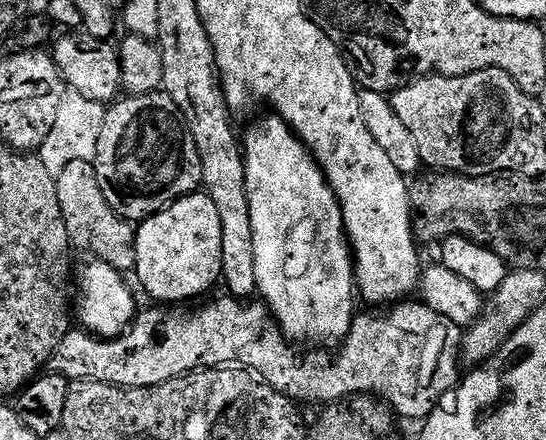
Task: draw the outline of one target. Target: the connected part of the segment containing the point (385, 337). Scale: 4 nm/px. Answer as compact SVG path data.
M225 298L214 299L190 312L182 311L186 309L158 309L162 311L146 311L143 315L141 312L114 339L100 339L85 329L72 329L66 334L64 341L56 345L56 353L52 353L48 364L49 370L71 381L100 381L113 387L151 387L189 375L191 371L237 365L239 368L249 369L272 389L302 405L310 402L327 405L347 396L365 393L377 396L389 404L395 416L403 415L406 419L418 419L417 421L425 421L434 412L440 397L444 397L444 393L457 387L460 382L458 363L463 358L463 328L448 321L448 317L437 315L429 305L421 301L399 301L383 310L386 311L383 315L355 314L354 324L345 339L341 340L335 359L325 355L322 352L325 350L322 349L311 350L314 352L307 359L301 359L298 356L299 348L288 342L265 303Z

